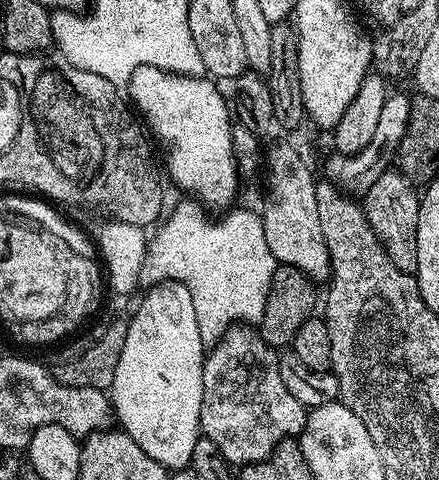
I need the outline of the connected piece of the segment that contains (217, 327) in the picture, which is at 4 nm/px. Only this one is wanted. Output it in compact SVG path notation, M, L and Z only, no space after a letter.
M181 199L185 200L170 212L168 209L156 229L158 232L152 233L140 279L149 286L167 280L187 286L195 306L199 338L206 346L212 346L234 324L260 325L263 310L267 310L271 278L279 262L271 254L271 246L267 246L267 234L263 234L263 222L256 211L229 210L222 220L212 220L212 215L196 199Z

